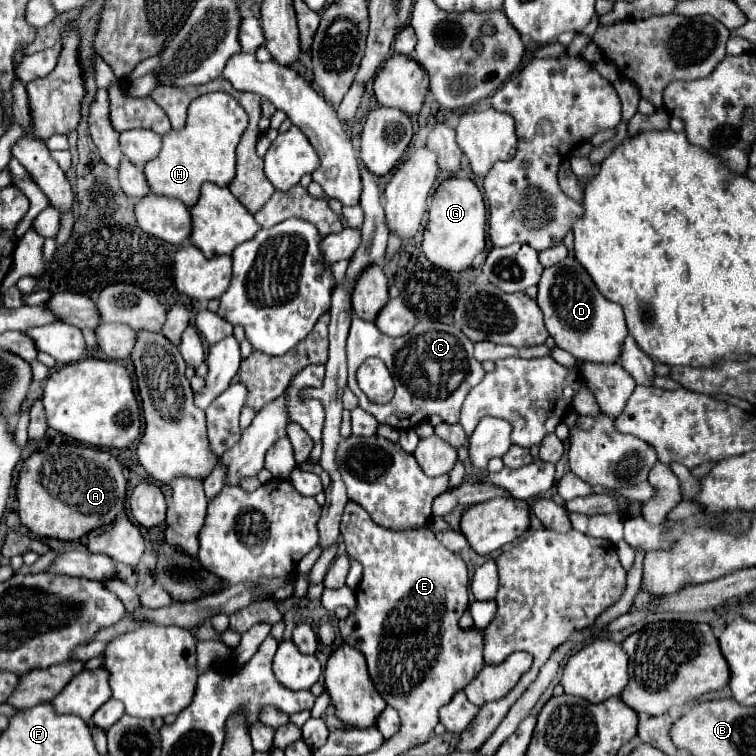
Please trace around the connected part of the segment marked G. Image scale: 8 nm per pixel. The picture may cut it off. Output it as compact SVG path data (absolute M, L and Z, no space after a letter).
M445 178L433 194L429 208L429 222L423 234L425 256L445 270L465 270L471 266L473 258L485 248L485 202L473 180Z

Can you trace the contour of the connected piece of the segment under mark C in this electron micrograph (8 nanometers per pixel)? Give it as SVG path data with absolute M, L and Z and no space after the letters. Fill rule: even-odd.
M353 318L349 338L347 338L347 364L349 364L349 388L357 396L359 406L377 418L377 422L389 424L397 430L417 426L425 418L437 414L445 422L457 422L461 404L467 392L481 382L485 370L473 356L473 342L457 328L443 322L419 322L415 328L399 338L389 338L377 330L373 322ZM377 356L381 358L393 380L395 396L389 404L379 406L367 400L355 382L355 370L361 366L361 360ZM413 378L419 386L413 390Z

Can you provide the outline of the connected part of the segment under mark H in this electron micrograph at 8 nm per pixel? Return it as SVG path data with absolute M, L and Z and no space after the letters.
M211 92L195 98L187 110L187 124L181 130L165 132L157 158L145 164L145 178L151 192L179 198L185 206L193 206L199 198L203 182L227 186L235 176L235 146L247 128L245 110L225 92Z

